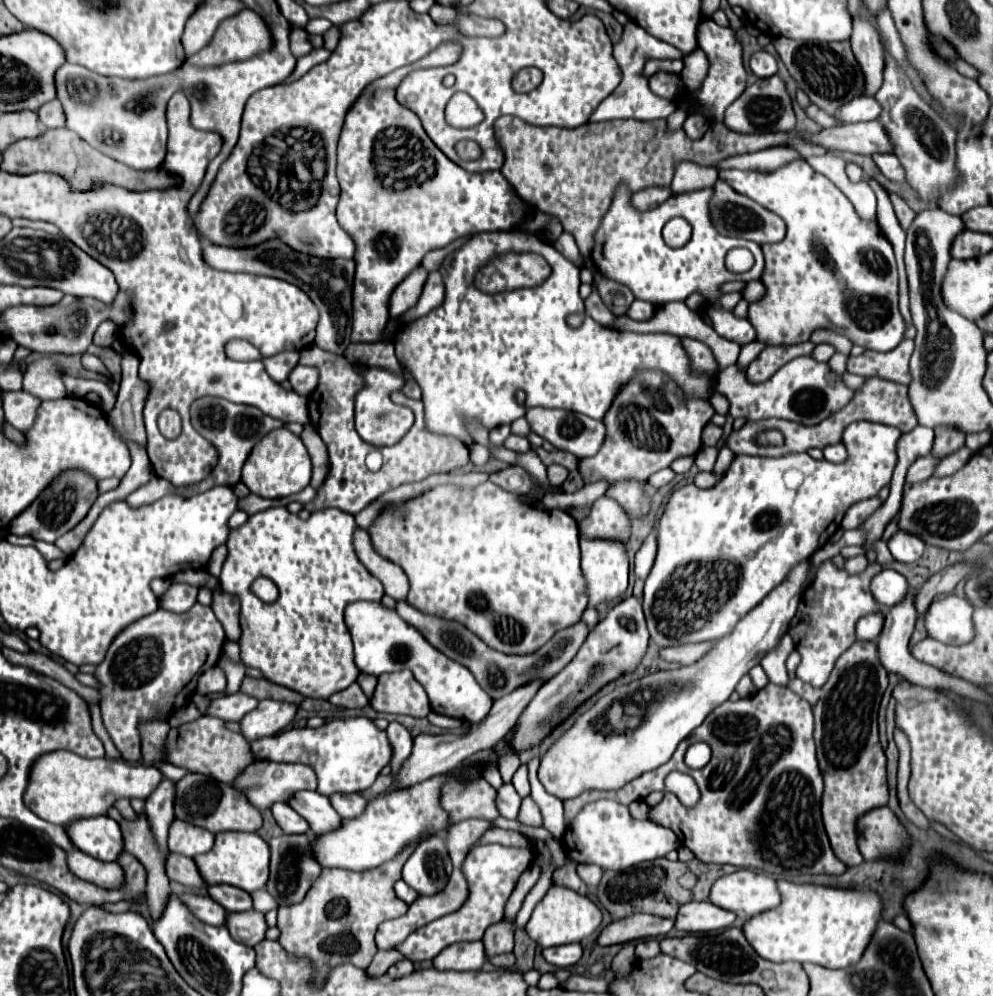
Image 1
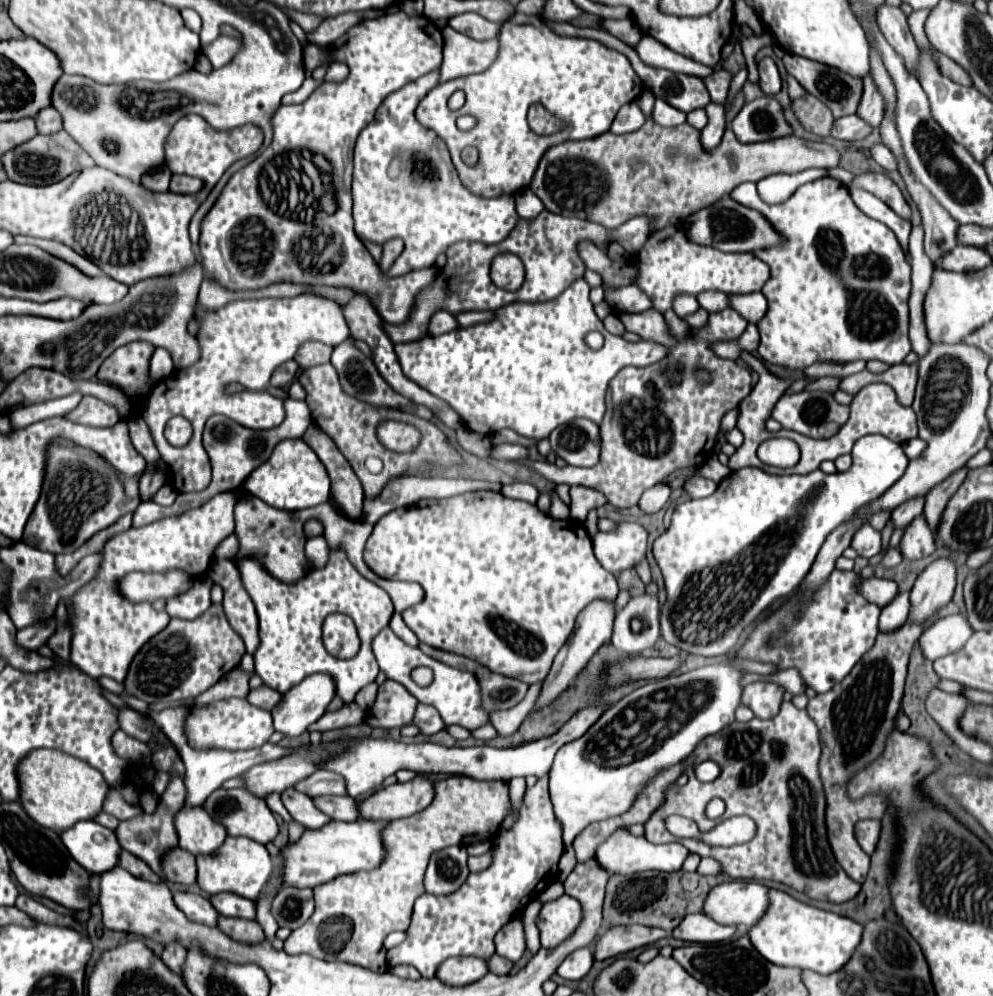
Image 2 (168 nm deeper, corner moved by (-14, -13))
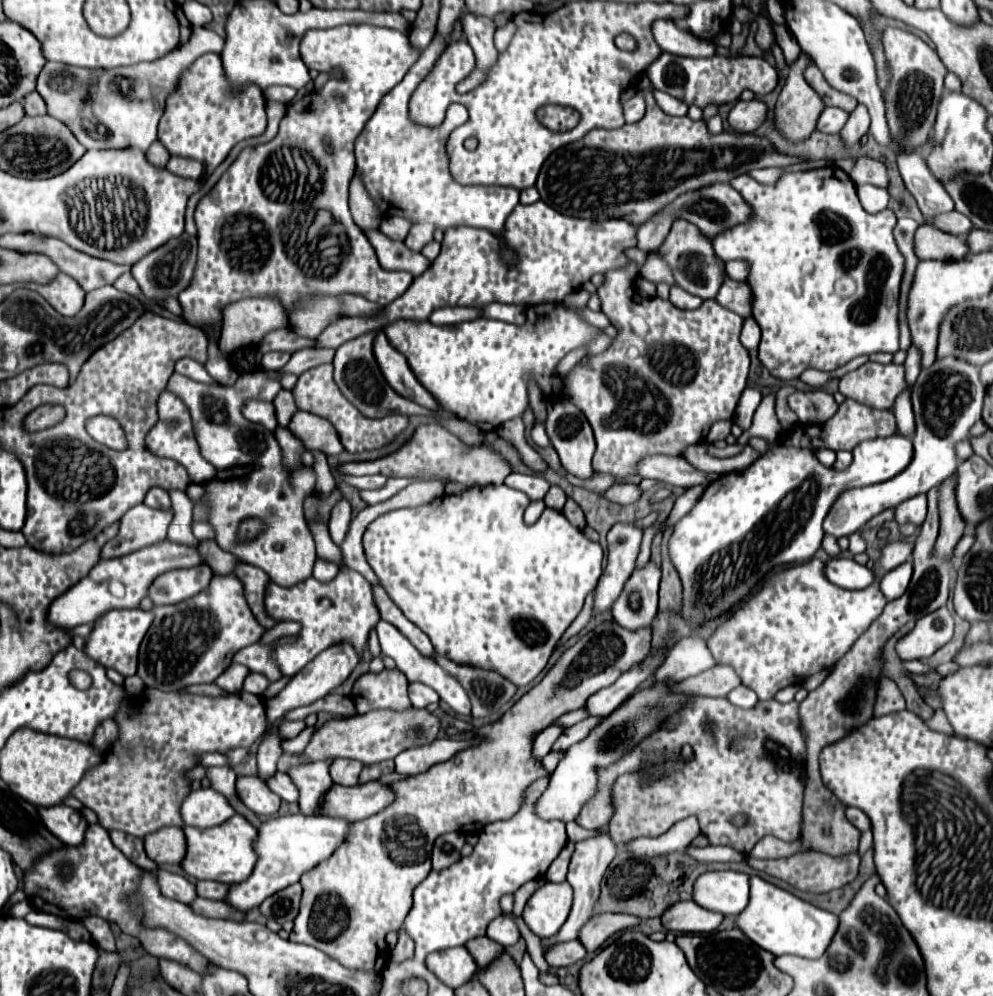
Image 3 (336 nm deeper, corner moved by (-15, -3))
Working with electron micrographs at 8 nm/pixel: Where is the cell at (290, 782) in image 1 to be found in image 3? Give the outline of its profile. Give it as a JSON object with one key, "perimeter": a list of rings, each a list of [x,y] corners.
{"perimeter":[[[339,758],[329,766],[329,774],[333,782],[341,786],[355,786],[361,770],[363,770],[363,764],[359,766],[357,760],[347,760],[347,758]]]}

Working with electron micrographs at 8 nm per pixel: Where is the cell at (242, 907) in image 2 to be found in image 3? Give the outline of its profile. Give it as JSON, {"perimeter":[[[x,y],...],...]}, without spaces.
{"perimeter":[[[197,882],[199,896],[209,900],[225,900],[229,894],[229,886],[223,882]]]}

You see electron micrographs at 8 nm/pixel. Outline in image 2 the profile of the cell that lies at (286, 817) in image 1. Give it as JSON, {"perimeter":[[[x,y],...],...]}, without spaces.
{"perimeter":[[[270,794],[266,800],[264,800],[266,804],[268,804],[268,808],[272,810],[272,812],[276,812],[276,814],[280,814],[286,822],[290,822],[292,820],[292,816],[288,814],[288,810],[284,808],[284,804],[282,804],[282,800],[280,800],[280,794]]]}

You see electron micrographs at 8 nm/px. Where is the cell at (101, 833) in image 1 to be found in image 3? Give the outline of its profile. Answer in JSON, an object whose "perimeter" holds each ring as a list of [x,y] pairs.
{"perimeter":[[[55,806],[55,810],[39,810],[43,824],[67,846],[81,846],[85,842],[87,820],[79,810],[69,806]]]}

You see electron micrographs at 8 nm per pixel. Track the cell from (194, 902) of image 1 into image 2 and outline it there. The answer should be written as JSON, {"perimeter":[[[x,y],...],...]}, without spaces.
{"perimeter":[[[174,892],[174,902],[190,920],[206,926],[216,926],[218,912],[208,902],[208,898],[192,892]]]}

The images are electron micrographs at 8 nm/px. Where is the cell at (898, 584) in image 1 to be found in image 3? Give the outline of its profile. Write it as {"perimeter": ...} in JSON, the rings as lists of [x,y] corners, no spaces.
{"perimeter":[[[847,558],[829,560],[825,566],[825,574],[833,584],[847,590],[863,590],[879,582],[879,578],[871,568],[861,566],[855,560],[847,560]]]}

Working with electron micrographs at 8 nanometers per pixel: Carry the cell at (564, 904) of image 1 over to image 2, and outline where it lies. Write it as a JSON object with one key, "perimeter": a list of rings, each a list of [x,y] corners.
{"perimeter":[[[564,894],[558,900],[546,902],[536,920],[542,948],[554,948],[562,940],[566,940],[576,930],[580,916],[582,916],[582,910],[576,898],[570,898]]]}

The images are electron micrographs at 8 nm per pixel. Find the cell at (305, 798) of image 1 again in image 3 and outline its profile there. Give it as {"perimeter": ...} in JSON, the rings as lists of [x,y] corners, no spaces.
{"perimeter":[[[277,772],[275,778],[271,778],[267,782],[267,786],[285,802],[297,802],[299,800],[299,788],[293,784],[293,780],[283,774],[283,772]]]}

